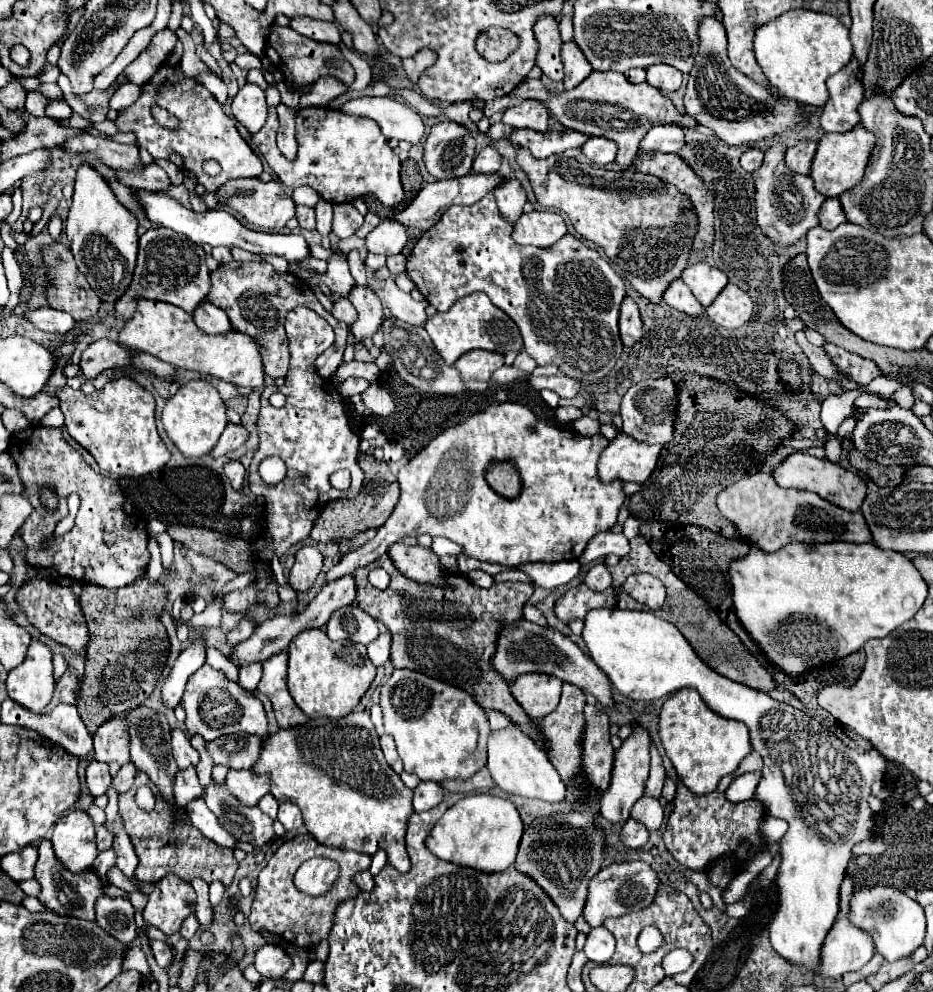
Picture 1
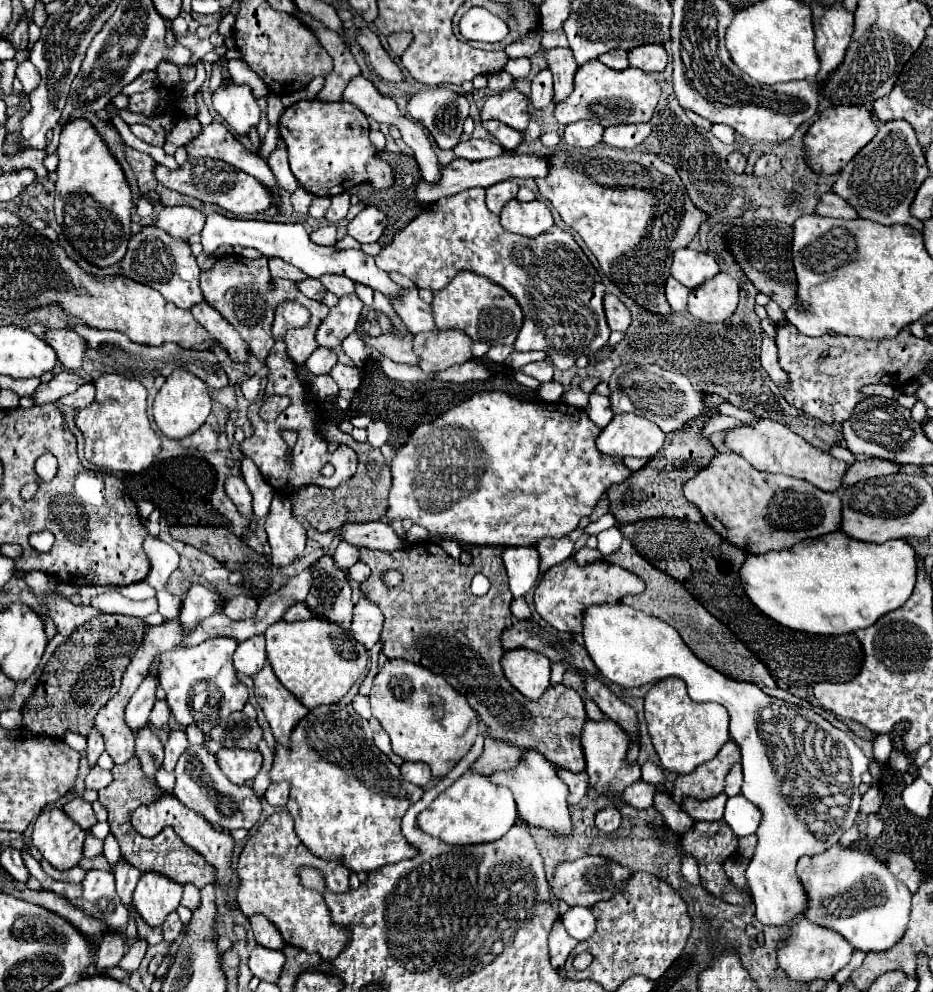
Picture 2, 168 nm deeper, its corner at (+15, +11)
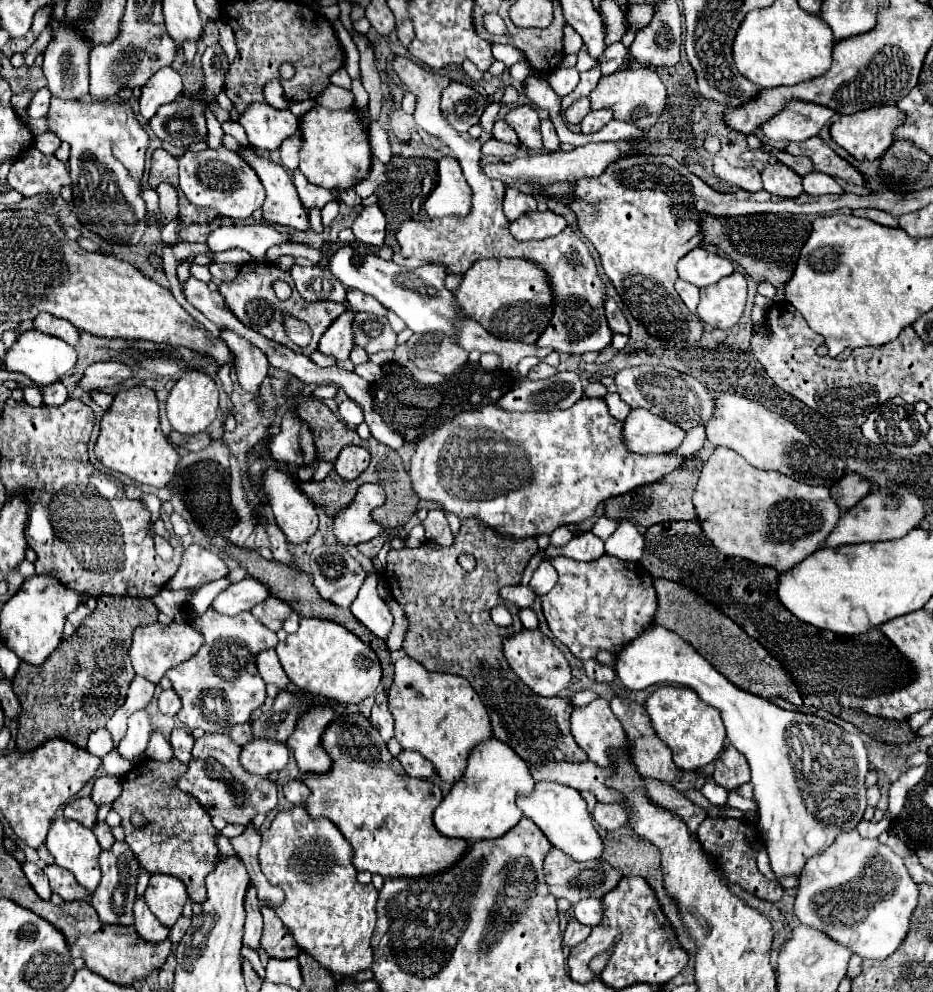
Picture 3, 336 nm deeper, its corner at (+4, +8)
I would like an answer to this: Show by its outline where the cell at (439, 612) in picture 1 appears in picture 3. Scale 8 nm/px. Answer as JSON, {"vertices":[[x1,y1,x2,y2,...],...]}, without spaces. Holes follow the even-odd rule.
{"vertices":[[465,520,461,522,461,532,451,548,427,542,419,548,389,550,385,578,393,598,405,610,409,620,403,652,427,670,467,678,487,708,497,740,511,746,523,760,533,764,543,760,583,762,587,756,569,730,573,714,569,698,541,698,517,678,503,658,503,642,521,632,523,624,519,620,519,606,503,600,499,590,521,584,521,574,537,550,535,538,515,542,499,540,491,528,475,524,475,520],[465,548,479,548,479,564,473,572,465,572,457,564,457,556,465,552],[497,604,511,608,513,624,509,628,491,622,489,610]]}

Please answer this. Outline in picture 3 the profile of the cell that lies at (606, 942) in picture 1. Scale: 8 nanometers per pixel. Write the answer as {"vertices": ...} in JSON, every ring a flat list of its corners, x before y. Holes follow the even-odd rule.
{"vertices":[[585,898,579,904,575,904,573,914,575,914,575,920,583,926,595,928,603,924,603,908,601,908,601,902,595,898]]}

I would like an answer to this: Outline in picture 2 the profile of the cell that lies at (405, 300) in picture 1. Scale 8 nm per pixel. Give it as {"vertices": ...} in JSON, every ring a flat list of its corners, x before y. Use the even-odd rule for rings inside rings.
{"vertices":[[410,287,402,295,400,301,396,301,396,313,404,321,408,333,420,333,420,331,436,331,436,323,432,317,430,303,422,301,418,297,418,289]]}

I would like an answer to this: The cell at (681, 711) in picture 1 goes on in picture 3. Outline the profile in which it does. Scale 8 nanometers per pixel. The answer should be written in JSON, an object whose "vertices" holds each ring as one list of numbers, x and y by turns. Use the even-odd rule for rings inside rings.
{"vertices":[[661,686,645,702,657,736,673,750,673,760,681,770,701,770,713,762,725,746,725,724,721,712,707,706,691,688]]}

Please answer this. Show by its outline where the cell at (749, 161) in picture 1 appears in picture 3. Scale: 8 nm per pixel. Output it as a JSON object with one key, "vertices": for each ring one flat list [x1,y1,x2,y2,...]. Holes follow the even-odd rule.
{"vertices":[[727,162,719,164,717,168,713,168,717,176,729,180,731,184,743,188,743,190,749,190,749,192,757,192,757,190,763,190,763,184,761,184,761,174,755,166,743,166,743,168,731,168]]}

